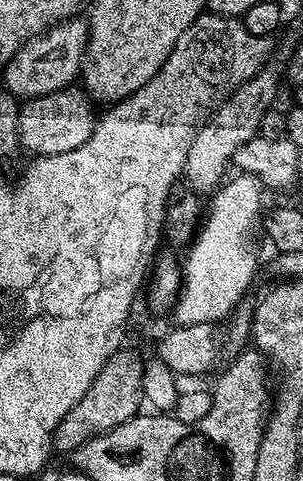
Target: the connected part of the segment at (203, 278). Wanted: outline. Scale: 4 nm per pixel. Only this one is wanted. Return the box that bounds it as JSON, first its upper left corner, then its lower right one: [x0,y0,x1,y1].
[172,172,264,325]

